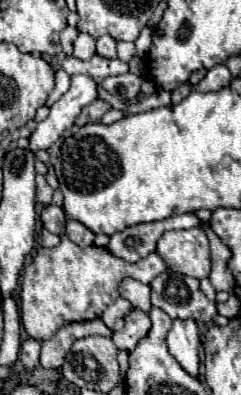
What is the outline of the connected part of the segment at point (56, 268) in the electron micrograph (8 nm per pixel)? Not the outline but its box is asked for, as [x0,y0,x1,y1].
[20,236,166,342]

